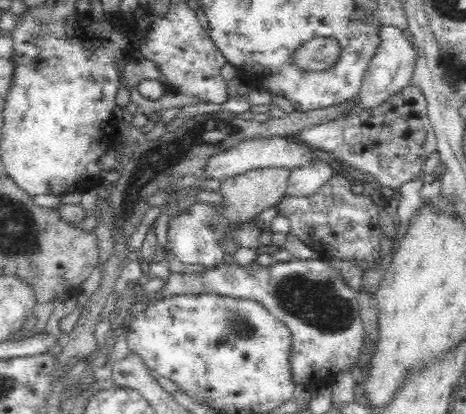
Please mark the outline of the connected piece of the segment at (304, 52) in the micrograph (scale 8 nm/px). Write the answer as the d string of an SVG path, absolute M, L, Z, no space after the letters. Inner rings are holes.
M315 37L307 41L301 49L294 53L296 67L311 71L321 71L329 69L336 63L340 57L340 48L338 42L325 38Z

